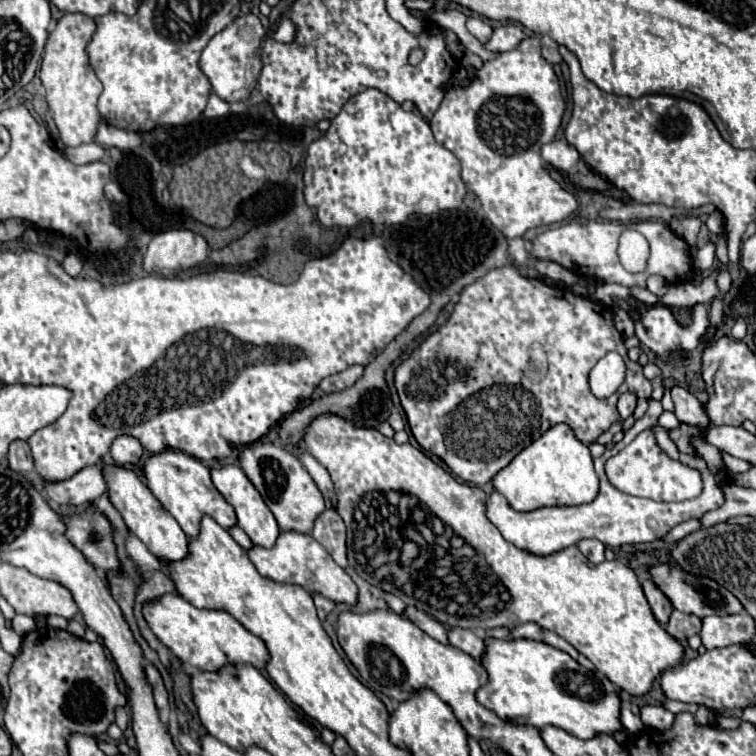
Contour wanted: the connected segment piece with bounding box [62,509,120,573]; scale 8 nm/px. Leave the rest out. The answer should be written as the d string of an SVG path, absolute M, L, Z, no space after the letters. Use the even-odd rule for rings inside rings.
M88 509L84 513L76 513L62 521L68 527L66 535L70 537L70 541L82 551L82 555L92 565L108 573L118 571L120 563L116 557L116 545L112 541L112 529L102 513Z

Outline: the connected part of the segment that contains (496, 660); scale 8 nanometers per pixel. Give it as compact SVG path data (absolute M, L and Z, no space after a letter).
M486 637L484 645L486 653L480 657L480 663L488 671L488 683L478 689L476 699L502 721L510 719L536 729L554 725L580 739L622 729L616 687L606 677L578 665L568 653L530 639Z

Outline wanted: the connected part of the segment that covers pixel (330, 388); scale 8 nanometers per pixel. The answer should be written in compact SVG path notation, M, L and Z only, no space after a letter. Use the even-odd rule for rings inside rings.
M352 365L352 367L348 367L348 369L342 371L342 373L324 377L324 379L320 381L320 387L322 387L326 393L342 391L342 389L354 385L354 381L358 381L358 377L362 377L362 373L364 373L364 367L362 367L362 365Z

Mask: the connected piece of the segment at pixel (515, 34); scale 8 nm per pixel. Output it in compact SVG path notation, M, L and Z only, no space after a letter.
M506 23L506 25L498 25L492 33L492 39L484 45L490 51L510 51L514 47L518 47L518 43L524 39L526 35L522 33L522 29L514 23Z

